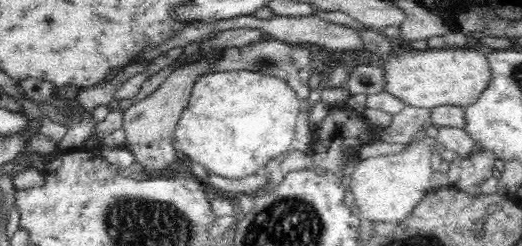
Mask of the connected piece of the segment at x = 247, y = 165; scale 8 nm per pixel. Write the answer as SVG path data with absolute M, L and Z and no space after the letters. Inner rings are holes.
M250 70L207 73L198 78L193 86L191 99L183 110L173 134L174 147L182 159L203 166L216 176L239 179L258 174L270 160L292 149L299 104L297 93L279 77Z

